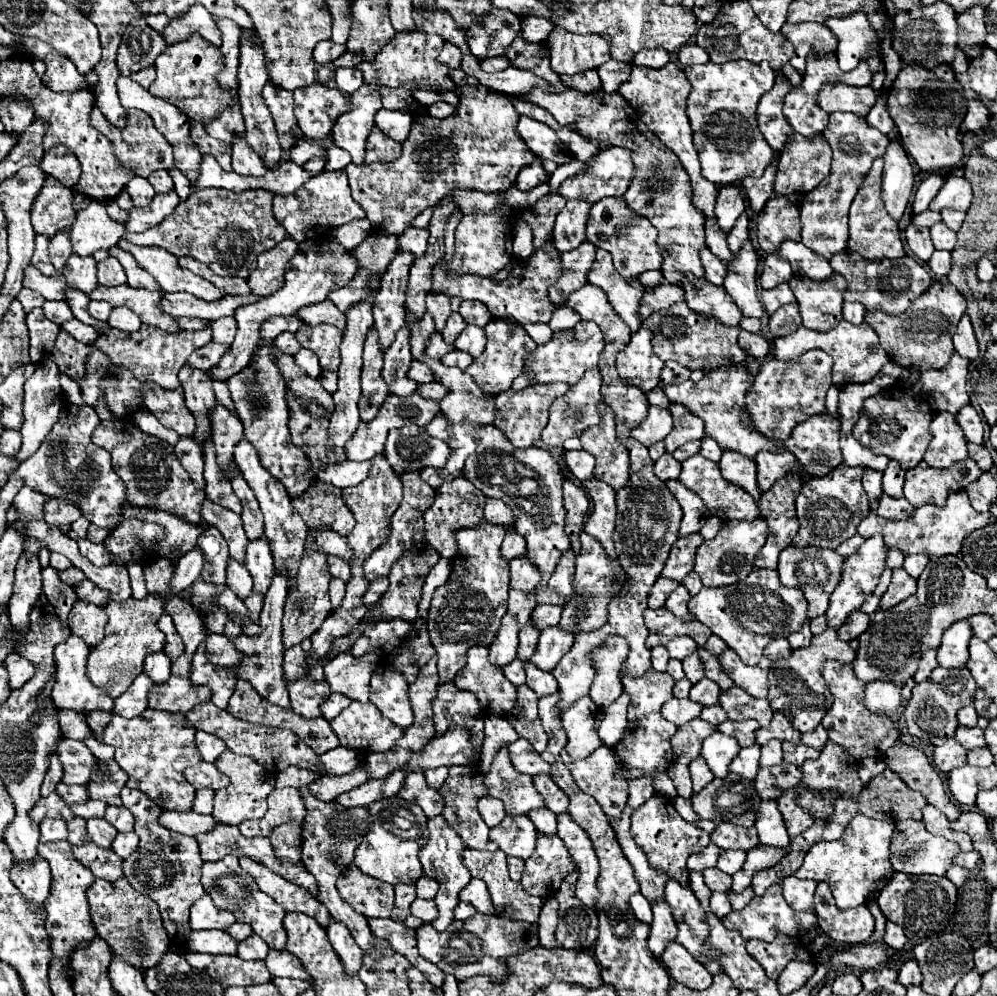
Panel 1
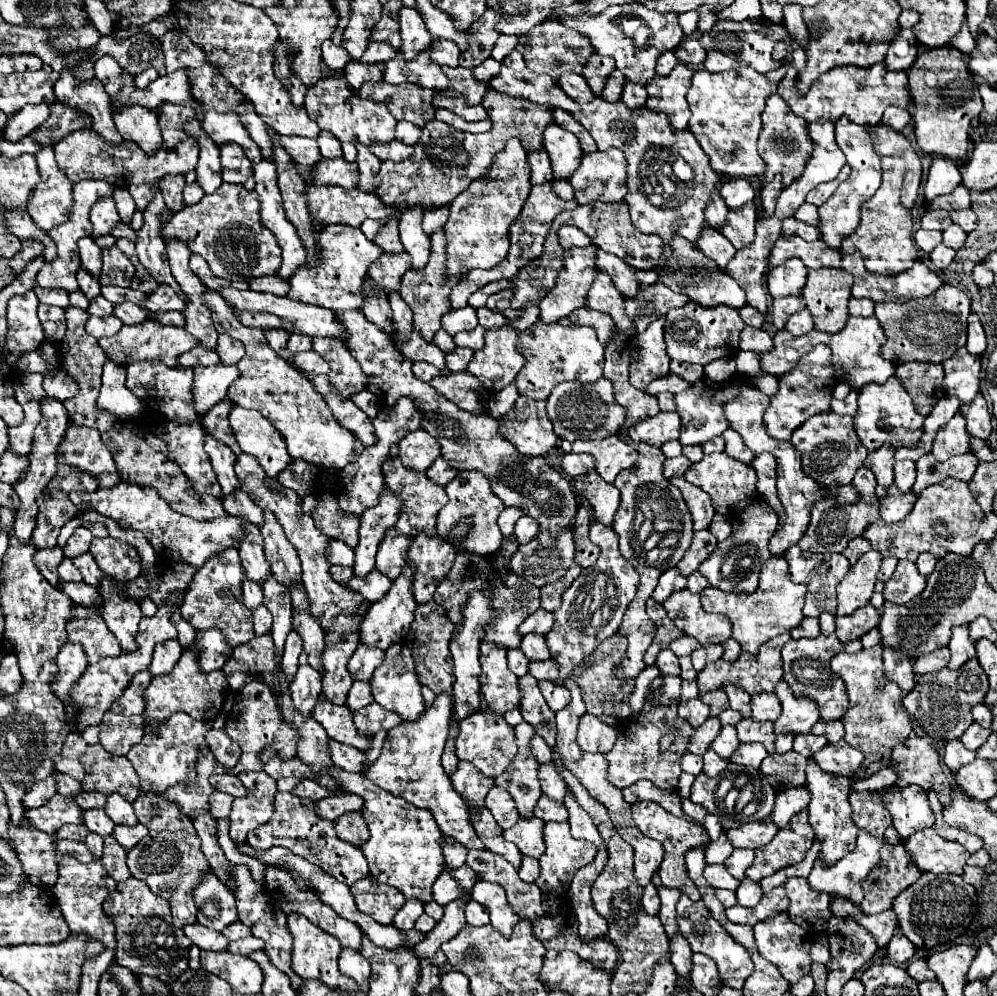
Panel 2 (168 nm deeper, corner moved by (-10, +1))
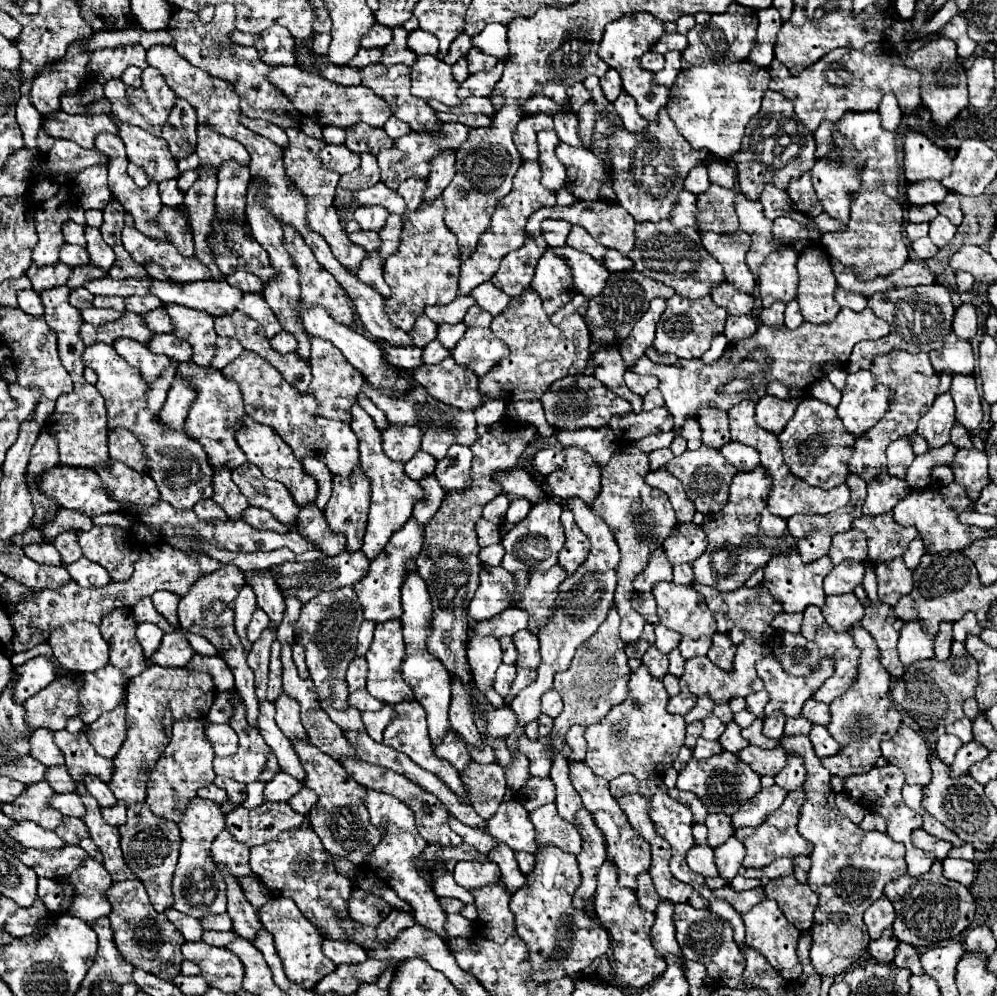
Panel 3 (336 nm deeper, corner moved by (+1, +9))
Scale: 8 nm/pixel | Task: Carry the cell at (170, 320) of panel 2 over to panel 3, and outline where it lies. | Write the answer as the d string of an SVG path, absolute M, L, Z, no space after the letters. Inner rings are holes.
M131 296L127 298L127 310L133 310L137 314L145 314L145 312L151 312L155 308L159 308L161 304L157 300L151 300L151 298L137 298L137 296Z

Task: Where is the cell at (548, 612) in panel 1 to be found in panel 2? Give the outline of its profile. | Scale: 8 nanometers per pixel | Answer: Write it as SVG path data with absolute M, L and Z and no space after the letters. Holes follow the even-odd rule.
M540 608L532 616L528 616L528 620L524 620L524 624L520 624L520 634L522 636L526 636L530 632L546 634L552 630L552 624L554 624L554 614Z

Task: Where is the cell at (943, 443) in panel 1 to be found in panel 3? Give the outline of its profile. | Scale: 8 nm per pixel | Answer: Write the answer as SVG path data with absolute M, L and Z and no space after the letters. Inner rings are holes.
M949 392L937 396L929 412L919 420L917 432L927 440L929 448L939 448L949 442L949 432L955 424L955 404Z

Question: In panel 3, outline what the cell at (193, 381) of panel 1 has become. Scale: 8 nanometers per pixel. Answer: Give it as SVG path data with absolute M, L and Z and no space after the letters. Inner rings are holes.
M217 468L213 474L213 502L217 502L229 518L241 518L243 508L247 508L245 496L231 480L229 468Z

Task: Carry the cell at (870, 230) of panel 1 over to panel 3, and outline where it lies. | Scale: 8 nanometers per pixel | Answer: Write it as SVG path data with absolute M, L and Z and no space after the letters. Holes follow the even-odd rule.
M879 184L871 190L859 192L857 198L851 202L851 220L847 224L847 230L823 234L821 244L827 248L829 256L853 268L857 278L873 280L877 276L899 270L907 262L909 250L903 242L901 224L903 224L903 210L899 202L889 198L883 192L883 184Z

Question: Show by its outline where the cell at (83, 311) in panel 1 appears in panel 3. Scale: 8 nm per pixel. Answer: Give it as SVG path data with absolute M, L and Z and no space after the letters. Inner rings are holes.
M65 244L61 248L61 256L59 260L63 264L67 264L69 268L81 268L81 266L87 266L89 264L89 254L85 248L77 248L77 246L71 246L71 244Z

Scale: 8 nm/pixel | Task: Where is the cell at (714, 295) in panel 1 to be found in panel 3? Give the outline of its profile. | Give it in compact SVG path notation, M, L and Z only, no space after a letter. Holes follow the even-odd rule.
M669 220L637 224L635 248L631 250L629 258L633 258L637 272L671 286L685 298L709 296L715 286L725 282L721 264L717 264L717 260L713 260L713 256L709 256L709 252L703 248L699 232L693 228L679 230ZM655 260L661 260L661 264L655 264Z

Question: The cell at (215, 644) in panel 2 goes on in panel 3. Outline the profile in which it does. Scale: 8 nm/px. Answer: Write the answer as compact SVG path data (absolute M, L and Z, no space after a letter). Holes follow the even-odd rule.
M175 630L175 632L169 632L163 636L163 642L161 642L159 650L151 656L151 662L159 664L159 666L181 668L191 662L193 654L195 654L195 650L191 648L185 632Z

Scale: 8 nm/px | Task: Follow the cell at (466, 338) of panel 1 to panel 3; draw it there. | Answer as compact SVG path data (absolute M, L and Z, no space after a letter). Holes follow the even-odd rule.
M459 322L459 324L453 324L453 326L451 326L451 324L439 324L437 340L439 340L445 348L453 350L453 348L455 348L455 344L463 338L465 330L467 330L465 322Z

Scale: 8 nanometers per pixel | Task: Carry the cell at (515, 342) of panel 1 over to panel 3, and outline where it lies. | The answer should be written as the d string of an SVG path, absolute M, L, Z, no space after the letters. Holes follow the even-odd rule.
M467 328L465 336L451 350L455 364L473 370L477 376L489 372L499 360L509 356L509 348L489 328Z

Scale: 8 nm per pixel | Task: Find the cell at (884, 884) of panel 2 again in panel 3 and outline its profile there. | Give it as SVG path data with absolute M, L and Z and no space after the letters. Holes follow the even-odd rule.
M783 736L781 744L789 754L803 758L807 780L803 784L805 802L799 810L799 834L813 844L809 888L819 894L819 904L813 920L813 948L811 964L821 978L837 978L851 968L863 954L867 954L869 934L863 924L863 912L883 894L885 884L907 874L905 846L891 840L883 832L865 832L855 826L835 804L835 792L831 788L831 772L823 768L821 760L815 756L813 746L807 736ZM831 942L851 944L853 956L843 956Z

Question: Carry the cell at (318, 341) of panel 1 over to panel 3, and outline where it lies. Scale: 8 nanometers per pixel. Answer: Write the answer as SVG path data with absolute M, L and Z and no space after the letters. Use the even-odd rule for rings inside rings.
M311 338L311 360L309 362L313 370L309 392L313 392L313 396L319 400L317 414L325 418L349 422L349 408L355 404L357 394L361 392L361 384L363 384L361 372L355 366L351 366L347 358L333 344L321 338Z

